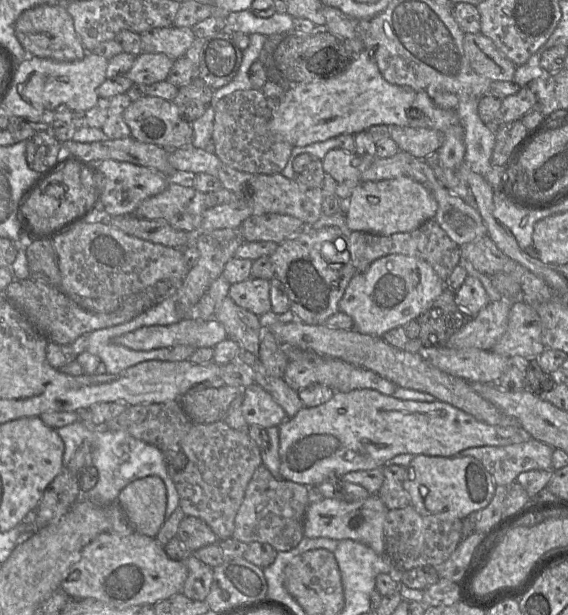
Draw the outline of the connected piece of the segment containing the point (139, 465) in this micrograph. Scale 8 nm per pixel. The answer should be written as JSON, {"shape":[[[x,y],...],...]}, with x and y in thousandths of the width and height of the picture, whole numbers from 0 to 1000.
{"shape":[[[139,683],[106,694],[99,701],[114,725],[111,737],[113,759],[120,756],[136,728],[148,717],[155,717],[160,722],[162,758],[173,766],[173,782],[160,797],[144,805],[146,810],[173,823],[190,823],[204,818],[213,797],[232,782],[257,774],[278,774],[289,784],[294,797],[290,842],[298,842],[308,828],[315,824],[315,803],[310,790],[296,771],[287,735],[275,725],[243,715],[220,701],[197,701],[187,698],[185,693],[162,694]]]}

